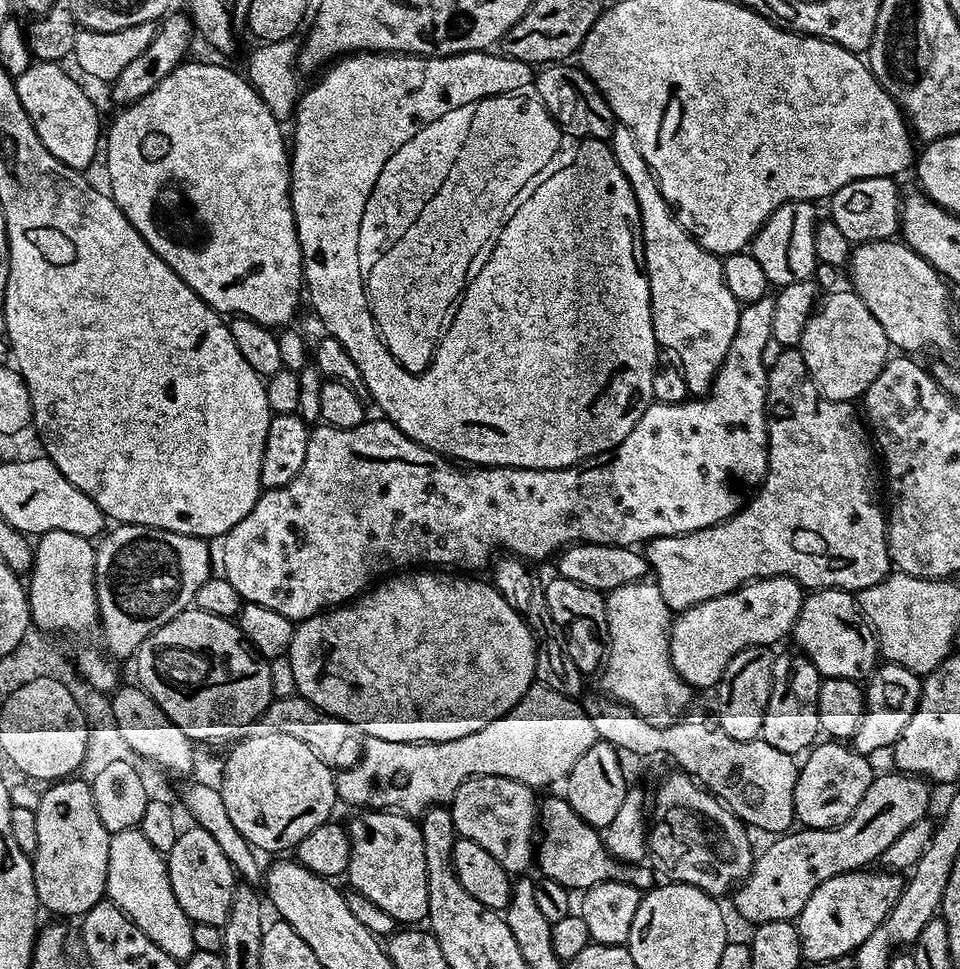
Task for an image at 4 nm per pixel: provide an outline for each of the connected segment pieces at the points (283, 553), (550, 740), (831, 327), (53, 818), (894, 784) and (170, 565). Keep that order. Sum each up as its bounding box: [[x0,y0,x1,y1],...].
[[218,295,774,622],[335,686,598,818],[799,290,890,402],[31,778,111,917],[734,771,928,925],[95,524,214,658]]

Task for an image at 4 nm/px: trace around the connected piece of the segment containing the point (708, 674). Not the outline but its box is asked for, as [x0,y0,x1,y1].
[668,576,805,689]

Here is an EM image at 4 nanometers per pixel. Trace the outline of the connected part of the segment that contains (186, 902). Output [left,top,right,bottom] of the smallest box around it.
[166,826,238,926]

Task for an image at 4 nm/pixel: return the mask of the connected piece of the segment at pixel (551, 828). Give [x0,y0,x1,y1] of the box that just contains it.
[538,795,653,890]

